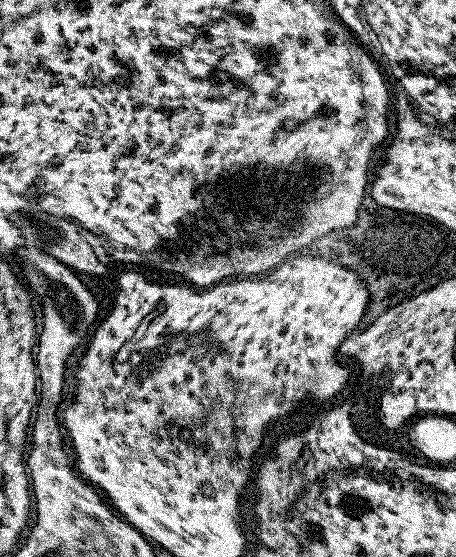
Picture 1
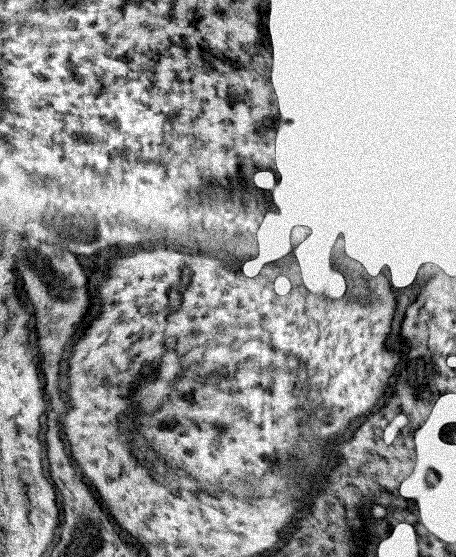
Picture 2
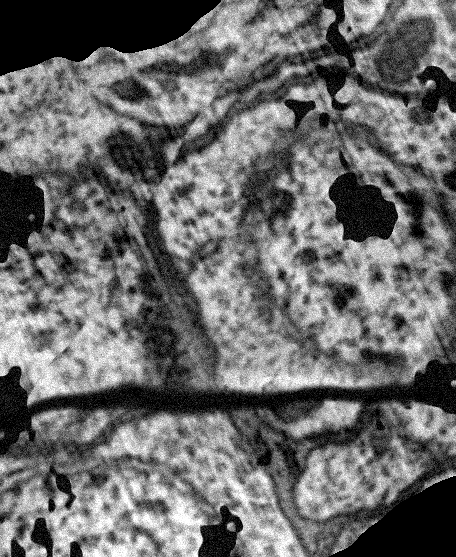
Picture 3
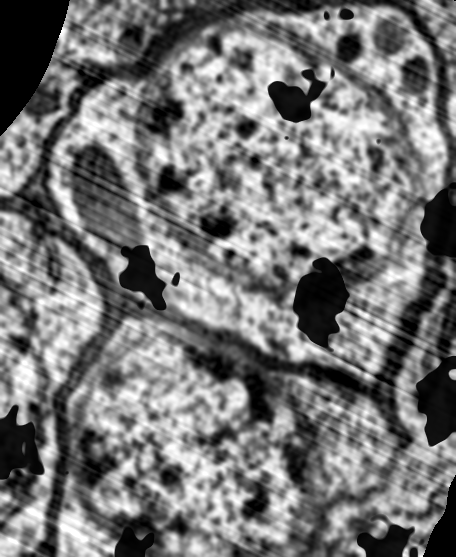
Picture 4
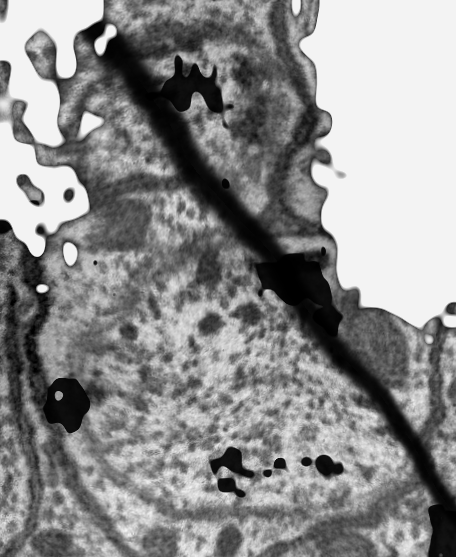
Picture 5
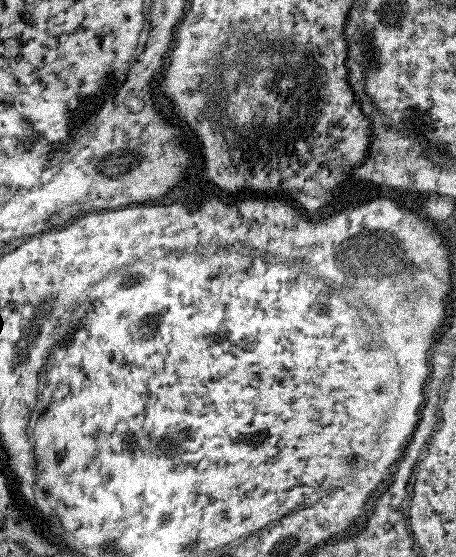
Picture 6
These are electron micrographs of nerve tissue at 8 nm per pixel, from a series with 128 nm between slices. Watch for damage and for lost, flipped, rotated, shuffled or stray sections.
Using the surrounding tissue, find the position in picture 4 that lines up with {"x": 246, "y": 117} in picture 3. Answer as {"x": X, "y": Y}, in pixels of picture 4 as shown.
{"x": 412, "y": 261}

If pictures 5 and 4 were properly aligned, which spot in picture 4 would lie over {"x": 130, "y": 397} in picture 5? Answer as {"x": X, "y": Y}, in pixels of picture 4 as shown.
{"x": 379, "y": 217}

